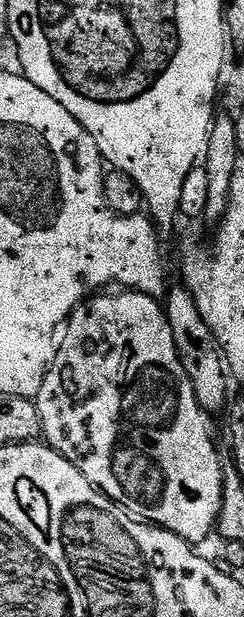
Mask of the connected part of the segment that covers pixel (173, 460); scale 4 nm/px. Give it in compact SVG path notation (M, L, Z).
M123 289L118 292L120 295L107 295L111 293L95 293L90 297L83 300L82 303L76 307L75 312L71 315L70 319L65 324L65 330L62 332L61 338L57 343L57 350L55 353L55 359L51 362L51 367L47 371L45 381L41 385L39 394L37 396L37 402L39 405L39 412L41 413L41 423L43 425L42 438L45 440L46 446L53 448L58 455L65 457L65 461L69 461L76 469L90 481L97 490L103 492L103 494L109 496L114 503L130 511L134 518L152 524L156 527L161 527L163 530L173 533L177 537L181 537L184 541L192 545L200 545L199 543L206 544L208 540L212 538L213 532L219 526L219 514L221 513L221 501L223 500L223 469L225 466L224 460L219 460L219 451L215 448L215 439L211 436L211 427L209 422L209 416L207 412L202 411L199 408L199 402L197 397L193 393L193 385L189 381L189 377L185 373L185 369L181 365L181 361L177 357L177 345L173 345L173 329L169 329L169 321L167 320L167 313L164 304L160 302L156 296L143 295L139 291L132 291L130 289Z

